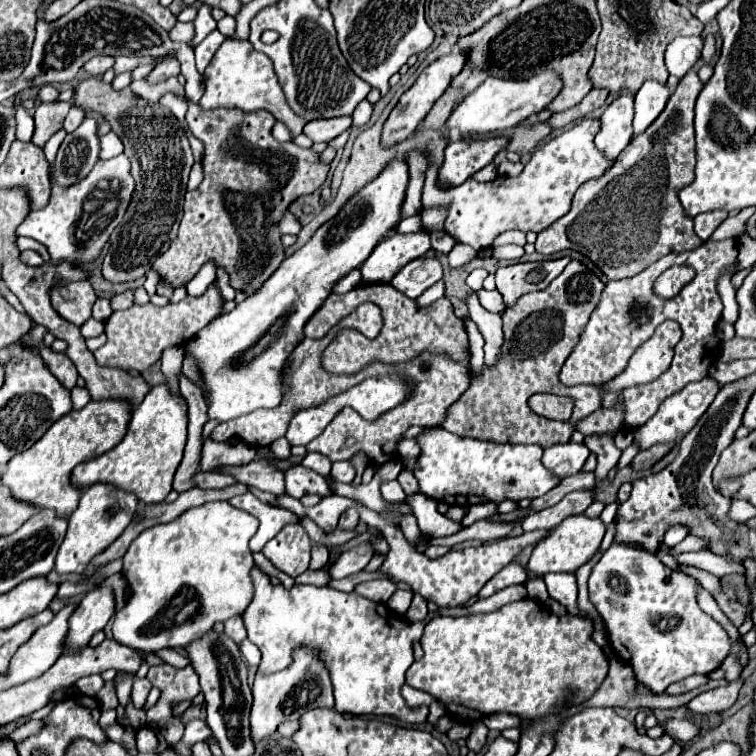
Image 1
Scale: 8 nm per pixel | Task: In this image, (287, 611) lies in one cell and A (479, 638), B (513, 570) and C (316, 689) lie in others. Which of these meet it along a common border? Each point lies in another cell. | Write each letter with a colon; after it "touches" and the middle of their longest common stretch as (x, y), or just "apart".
A: touches (468, 614)
B: touches (502, 589)
C: touches (320, 660)

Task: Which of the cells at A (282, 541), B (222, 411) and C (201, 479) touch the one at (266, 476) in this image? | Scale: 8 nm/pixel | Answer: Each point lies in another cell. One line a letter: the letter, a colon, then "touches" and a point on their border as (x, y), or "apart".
A: apart
B: apart
C: touches (229, 474)

